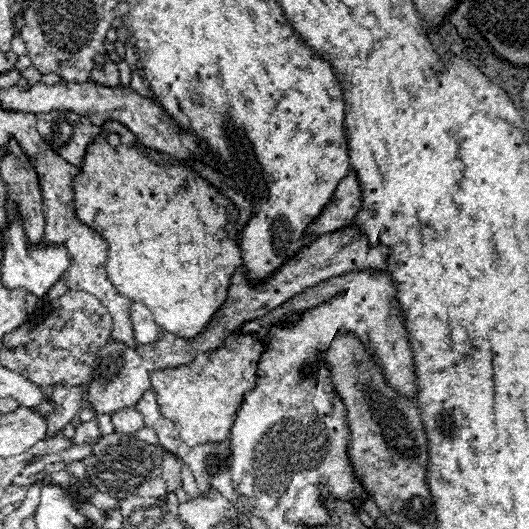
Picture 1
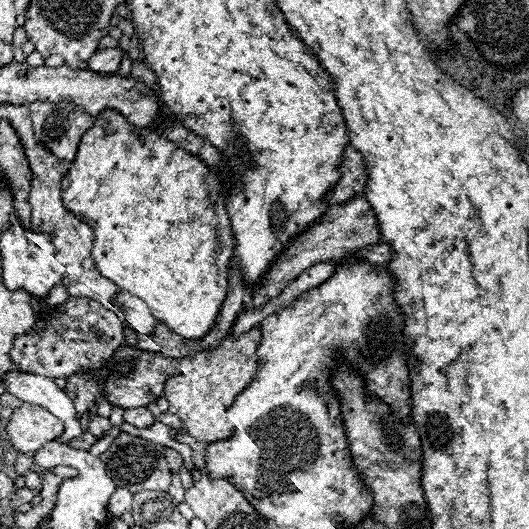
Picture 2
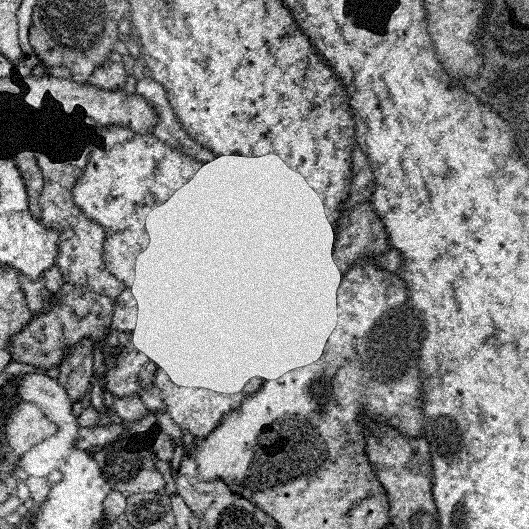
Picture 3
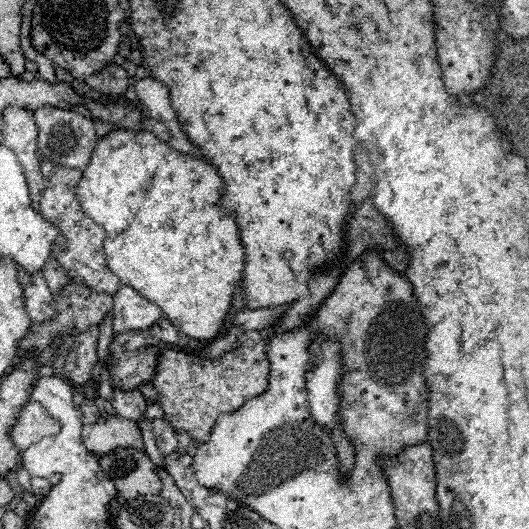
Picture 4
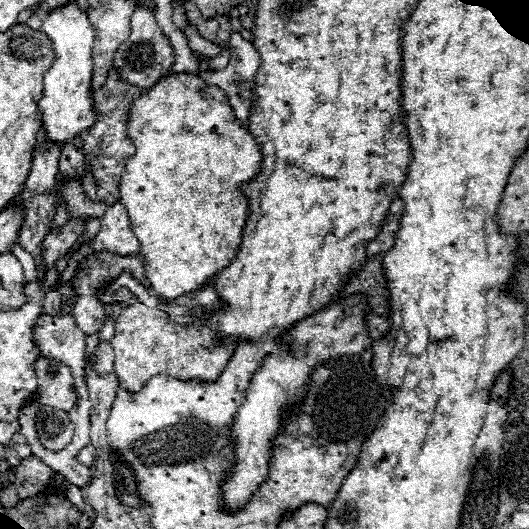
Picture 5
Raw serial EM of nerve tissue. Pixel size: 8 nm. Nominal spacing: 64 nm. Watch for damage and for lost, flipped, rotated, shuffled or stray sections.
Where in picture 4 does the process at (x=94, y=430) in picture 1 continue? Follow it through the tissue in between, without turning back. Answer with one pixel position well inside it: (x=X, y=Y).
(x=91, y=414)

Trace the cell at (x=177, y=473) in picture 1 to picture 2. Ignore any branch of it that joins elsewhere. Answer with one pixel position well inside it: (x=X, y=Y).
(x=174, y=459)

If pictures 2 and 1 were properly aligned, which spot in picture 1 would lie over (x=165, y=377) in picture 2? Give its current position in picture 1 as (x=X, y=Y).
(x=151, y=370)

